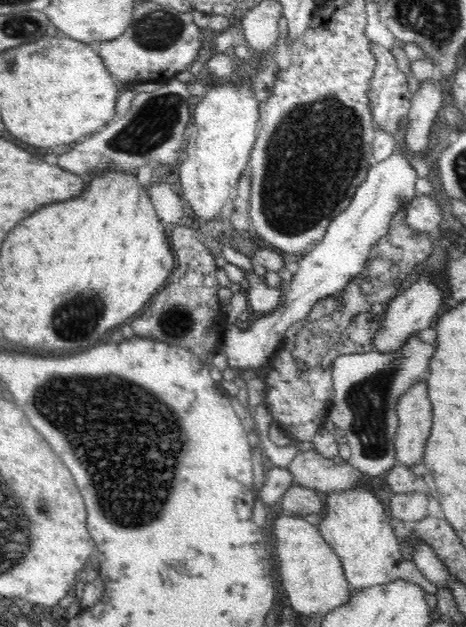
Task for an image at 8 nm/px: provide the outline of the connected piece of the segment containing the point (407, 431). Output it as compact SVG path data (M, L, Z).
M425 379L416 382L398 399L398 431L396 431L396 459L409 469L423 463L426 441L432 431L432 403L428 398Z

